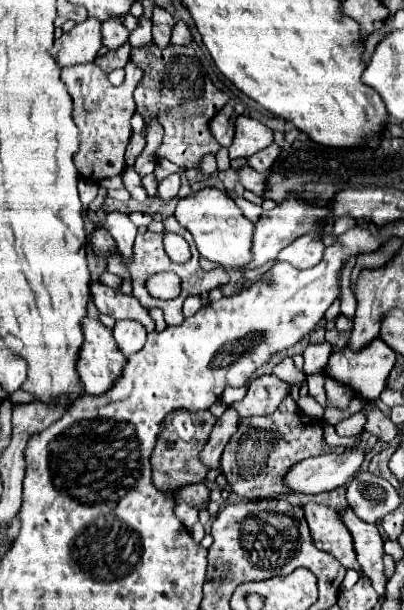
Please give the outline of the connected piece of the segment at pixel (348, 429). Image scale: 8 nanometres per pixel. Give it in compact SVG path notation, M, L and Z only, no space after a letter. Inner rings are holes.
M358 411L358 413L354 413L352 417L346 417L344 421L340 421L340 423L336 425L336 433L338 433L338 435L346 435L346 437L348 437L348 435L356 435L356 433L362 431L364 423L366 423L364 413Z

